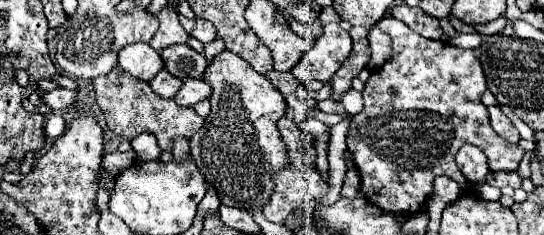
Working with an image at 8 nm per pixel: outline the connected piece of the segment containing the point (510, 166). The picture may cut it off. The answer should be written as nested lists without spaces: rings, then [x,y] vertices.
[[[384,17],[384,19],[380,19],[380,21],[378,21],[378,27],[392,37],[394,57],[392,57],[388,63],[384,63],[378,71],[374,71],[374,73],[370,75],[370,79],[366,81],[366,87],[364,87],[364,91],[362,91],[362,95],[364,95],[364,109],[362,109],[362,113],[356,115],[356,117],[362,117],[362,119],[356,119],[356,117],[354,117],[354,119],[350,121],[350,129],[348,129],[348,137],[346,137],[348,151],[352,153],[354,163],[356,163],[358,171],[360,171],[360,177],[362,177],[362,195],[364,195],[372,205],[376,205],[378,209],[388,211],[388,213],[414,215],[414,213],[422,211],[422,209],[426,207],[426,201],[430,199],[430,195],[432,195],[432,191],[434,191],[432,183],[434,183],[434,179],[436,179],[438,175],[446,175],[446,177],[454,179],[458,185],[470,185],[468,179],[460,173],[460,169],[458,169],[458,165],[456,165],[456,161],[454,161],[456,151],[458,151],[464,143],[470,143],[470,145],[480,147],[480,149],[486,153],[486,157],[488,157],[488,167],[490,167],[492,171],[516,171],[516,169],[518,169],[518,163],[520,163],[520,159],[522,159],[522,155],[524,155],[524,149],[518,147],[518,145],[514,145],[514,143],[508,143],[506,139],[502,139],[502,137],[492,129],[490,119],[488,119],[486,105],[480,101],[482,93],[486,91],[486,79],[484,79],[482,63],[480,63],[480,51],[478,51],[478,49],[460,49],[460,47],[454,47],[454,45],[450,45],[450,43],[446,43],[446,41],[434,41],[434,39],[420,37],[420,35],[414,33],[406,23],[396,21],[394,17]]]

